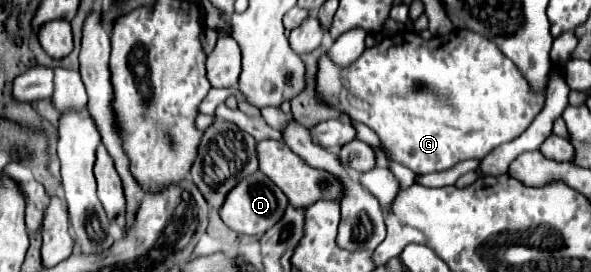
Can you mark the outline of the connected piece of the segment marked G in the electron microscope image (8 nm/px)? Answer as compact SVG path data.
M403 30L403 32L397 32L397 34L391 34L391 36L385 36L377 46L373 48L367 48L349 68L337 68L329 56L323 56L319 60L319 72L317 72L317 90L319 94L327 100L327 104L339 108L341 112L345 112L347 116L351 116L353 120L369 126L381 140L381 146L383 146L383 152L387 156L387 160L393 160L393 162L399 162L403 166L407 166L409 170L413 170L415 174L431 174L431 172L441 172L441 170L447 170L451 168L453 164L461 162L461 160L467 160L467 158L485 158L495 146L503 144L503 142L511 142L515 140L515 136L521 136L525 132L525 128L531 124L533 116L541 110L541 104L543 104L543 98L545 94L541 96L533 96L533 92L529 92L529 84L525 84L523 76L517 72L515 64L501 54L501 50L491 42L487 40L485 36L477 34L477 32L469 32L469 30L453 30L451 34L447 36L439 36L439 38L431 38L431 40L423 40L417 32L409 32L409 30Z

